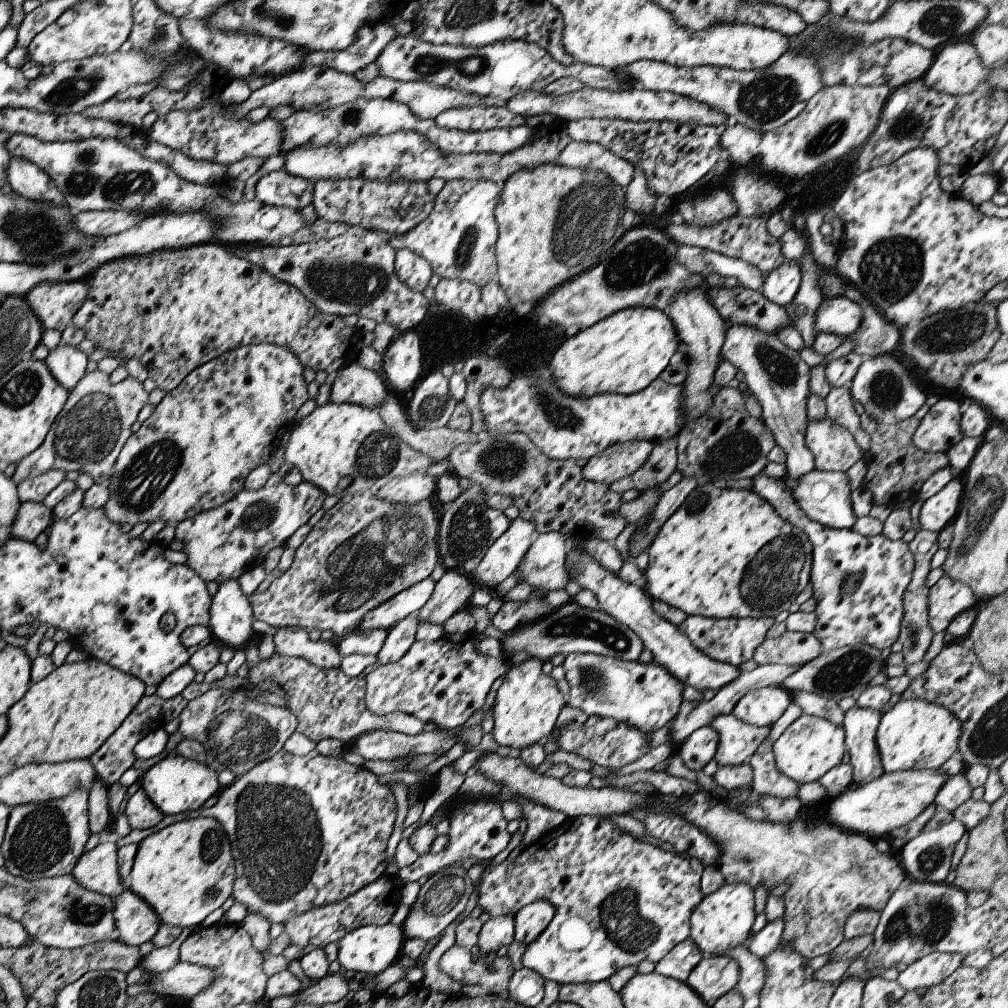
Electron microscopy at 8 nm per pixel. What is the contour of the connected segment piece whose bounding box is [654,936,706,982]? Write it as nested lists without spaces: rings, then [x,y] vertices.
[[[690,936],[679,942],[655,965],[655,972],[687,982],[688,976],[706,955],[696,946]]]

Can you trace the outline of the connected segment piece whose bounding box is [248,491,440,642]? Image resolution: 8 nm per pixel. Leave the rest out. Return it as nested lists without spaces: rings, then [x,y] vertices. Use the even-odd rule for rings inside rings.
[[[370,491],[346,494],[314,524],[306,540],[296,548],[292,566],[274,579],[264,592],[250,594],[248,600],[253,608],[254,619],[276,628],[300,626],[307,631],[332,630],[338,642],[358,629],[358,622],[362,622],[366,612],[432,574],[436,562],[440,561],[438,528],[439,518],[430,500],[410,506],[390,504]]]

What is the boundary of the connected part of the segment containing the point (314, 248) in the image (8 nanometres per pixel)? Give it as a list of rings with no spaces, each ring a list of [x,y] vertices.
[[[351,226],[330,240],[283,247],[253,245],[244,247],[243,251],[252,264],[264,268],[280,282],[298,288],[322,314],[366,316],[376,320],[377,324],[391,324],[399,334],[412,331],[429,309],[430,303],[424,294],[414,292],[396,276],[396,250],[390,246],[386,234],[380,231]]]

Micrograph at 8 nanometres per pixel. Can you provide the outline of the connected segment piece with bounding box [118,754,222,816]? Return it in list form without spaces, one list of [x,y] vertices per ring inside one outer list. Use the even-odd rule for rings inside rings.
[[[171,754],[145,771],[133,766],[128,768],[118,782],[126,788],[135,783],[141,783],[140,789],[144,790],[146,796],[160,812],[165,816],[176,816],[176,814],[198,810],[204,806],[208,798],[217,795],[222,789],[222,785],[218,782],[218,775],[219,773],[210,769],[207,764],[200,764],[182,755]]]

